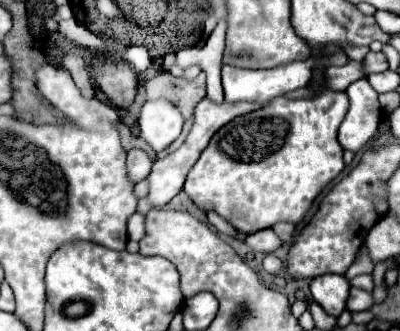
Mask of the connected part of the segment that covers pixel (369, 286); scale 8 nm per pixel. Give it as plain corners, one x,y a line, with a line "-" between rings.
371,273
357,276
350,280
350,285
370,292
374,289
373,276

